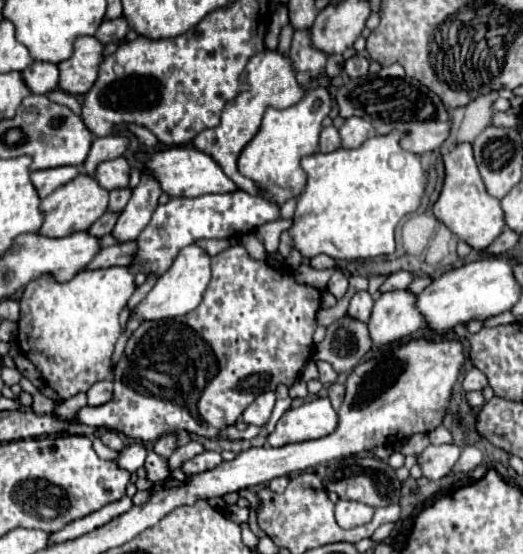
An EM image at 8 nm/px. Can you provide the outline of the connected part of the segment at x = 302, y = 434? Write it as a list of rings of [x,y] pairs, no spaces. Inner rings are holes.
[[[314,398],[298,408],[286,410],[278,420],[276,430],[268,436],[270,446],[280,448],[286,444],[318,440],[332,434],[338,426],[338,414],[328,398]]]

